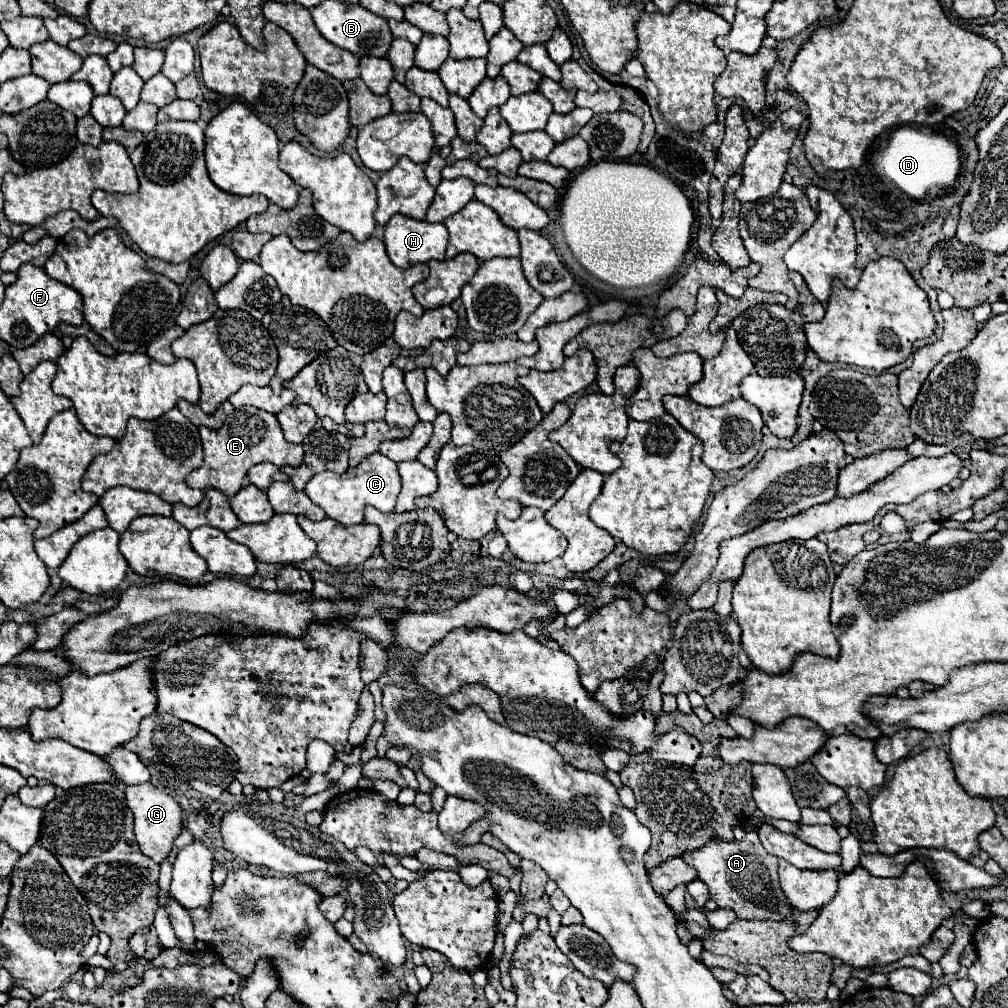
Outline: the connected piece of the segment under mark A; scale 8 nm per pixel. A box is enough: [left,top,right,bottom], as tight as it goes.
[683,831,791,919]

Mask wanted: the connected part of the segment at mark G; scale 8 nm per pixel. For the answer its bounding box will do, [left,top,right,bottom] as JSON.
[125,783,181,863]

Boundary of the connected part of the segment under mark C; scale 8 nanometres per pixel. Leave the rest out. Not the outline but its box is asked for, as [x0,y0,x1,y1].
[305,453,401,525]

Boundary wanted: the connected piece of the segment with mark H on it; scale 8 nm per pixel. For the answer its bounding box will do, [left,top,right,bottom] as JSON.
[385,215,447,267]

